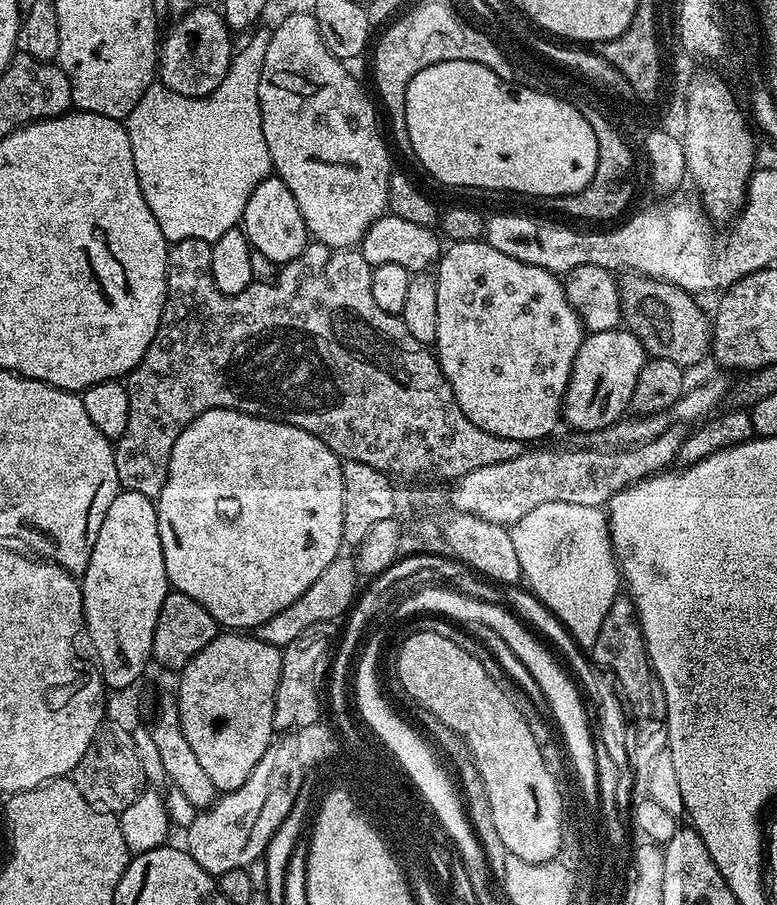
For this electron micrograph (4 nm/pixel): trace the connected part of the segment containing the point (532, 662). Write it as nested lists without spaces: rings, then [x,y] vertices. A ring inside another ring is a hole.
[[[472,599],[472,614],[468,614],[467,623],[472,626],[486,626],[490,631],[497,632],[504,639],[505,646],[524,663],[525,670],[532,675],[532,680],[540,687],[541,694],[548,699],[549,709],[547,708],[547,711],[550,716],[550,711],[552,711],[551,719],[554,721],[555,731],[562,741],[562,748],[566,756],[568,752],[568,760],[572,763],[571,775],[577,780],[583,781],[588,796],[595,797],[596,783],[598,782],[595,748],[598,744],[595,739],[592,740],[592,728],[588,725],[588,712],[584,709],[583,702],[580,701],[582,692],[574,683],[573,677],[563,667],[560,669],[556,665],[557,657],[555,655],[552,657],[535,640],[537,637],[507,607],[501,606],[494,614],[492,614],[492,610],[488,614],[474,614],[474,599]],[[554,719],[556,719],[556,724]]]

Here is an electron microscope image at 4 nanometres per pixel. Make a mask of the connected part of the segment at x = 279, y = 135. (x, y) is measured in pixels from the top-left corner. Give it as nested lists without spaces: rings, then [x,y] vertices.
[[[311,11],[292,12],[276,29],[271,29],[266,46],[266,62],[262,62],[262,78],[258,82],[258,102],[262,110],[262,134],[266,134],[266,146],[270,150],[275,175],[279,176],[282,182],[286,182],[286,186],[290,186],[290,194],[294,194],[294,202],[298,202],[298,210],[302,210],[309,237],[315,243],[325,244],[330,248],[355,249],[373,224],[385,215],[388,206],[388,177],[392,175],[394,165],[388,161],[388,148],[380,137],[380,128],[376,125],[376,112],[372,109],[367,94],[344,68],[347,68],[345,61],[326,50],[322,34],[318,34],[318,22],[313,18]]]

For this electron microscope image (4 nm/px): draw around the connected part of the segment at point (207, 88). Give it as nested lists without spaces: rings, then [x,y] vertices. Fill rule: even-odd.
[[[201,6],[193,7],[172,25],[158,50],[159,81],[184,97],[208,96],[217,88],[232,63],[234,47],[230,42],[231,29],[217,9],[214,11]]]

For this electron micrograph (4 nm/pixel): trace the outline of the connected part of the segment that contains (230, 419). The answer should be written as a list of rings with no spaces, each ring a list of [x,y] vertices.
[[[229,408],[206,410],[201,416],[194,418],[194,422],[190,422],[190,426],[186,426],[186,430],[182,430],[182,434],[178,434],[178,442],[174,442],[174,450],[170,454],[166,486],[162,486],[162,494],[155,501],[155,506],[156,513],[158,514],[158,534],[162,538],[162,558],[166,562],[166,574],[168,575],[169,585],[175,591],[194,598],[194,602],[198,602],[216,619],[217,625],[224,627],[225,624],[228,627],[225,629],[228,630],[259,629],[261,624],[266,624],[270,618],[274,618],[274,614],[286,610],[286,606],[290,606],[298,598],[302,598],[302,594],[306,594],[306,590],[310,590],[310,586],[314,586],[314,578],[318,578],[318,574],[322,574],[322,570],[326,570],[326,566],[330,566],[330,562],[334,562],[334,558],[341,555],[342,545],[344,544],[344,535],[342,534],[342,461],[340,457],[332,453],[330,446],[326,446],[326,442],[314,438],[314,434],[310,434],[298,426],[290,426],[280,420],[267,420],[265,416],[251,416],[245,412],[230,410]]]

